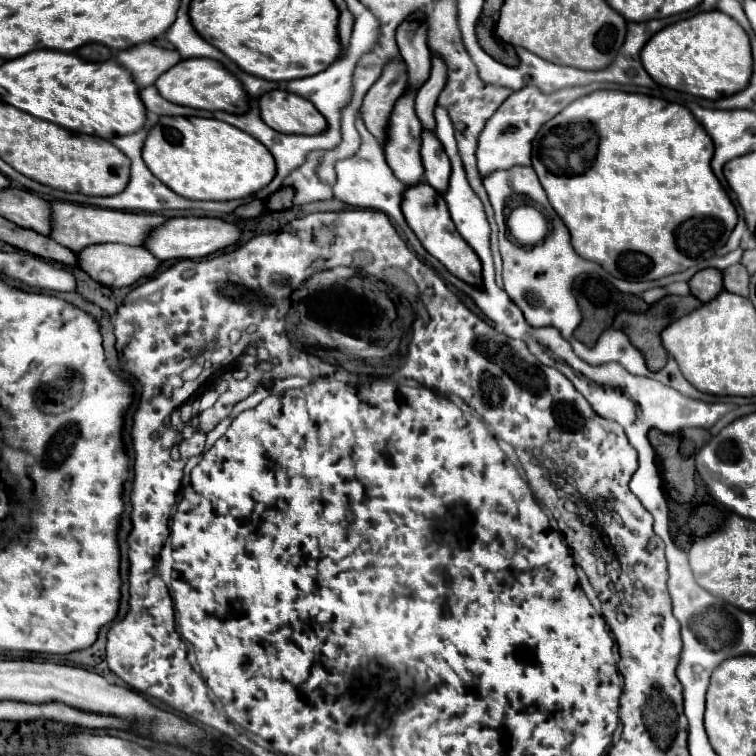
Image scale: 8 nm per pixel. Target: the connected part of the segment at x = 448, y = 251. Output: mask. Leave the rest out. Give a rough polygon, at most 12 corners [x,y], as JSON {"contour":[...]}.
{"contour":[[426,183],[402,197],[410,229],[454,277],[482,289],[480,259]]}

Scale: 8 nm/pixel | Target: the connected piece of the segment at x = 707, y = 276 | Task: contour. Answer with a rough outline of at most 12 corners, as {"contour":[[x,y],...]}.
{"contour":[[702,269],[690,281],[690,293],[708,303],[722,291],[722,273]]}

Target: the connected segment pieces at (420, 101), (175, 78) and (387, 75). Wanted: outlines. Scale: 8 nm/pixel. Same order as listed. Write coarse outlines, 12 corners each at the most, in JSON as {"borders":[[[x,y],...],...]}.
{"borders":[[[432,55],[430,79],[416,93],[424,131],[436,131],[434,107],[446,65]],[[184,59],[158,81],[164,99],[248,113],[250,95],[214,59]],[[392,61],[362,103],[366,129],[382,145],[390,109],[406,89],[406,65]]]}

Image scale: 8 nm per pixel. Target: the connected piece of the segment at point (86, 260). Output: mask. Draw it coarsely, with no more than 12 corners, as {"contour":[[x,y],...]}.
{"contour":[[88,245],[78,267],[106,287],[130,287],[160,261],[142,246]]}

